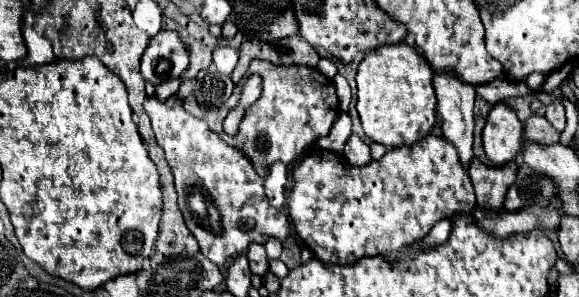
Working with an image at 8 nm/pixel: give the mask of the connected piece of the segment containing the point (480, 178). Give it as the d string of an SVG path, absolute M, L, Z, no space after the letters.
M473 158L469 174L477 196L477 206L495 212L503 206L507 188L515 182L517 168L515 162L509 162L505 166L485 166L483 162Z

